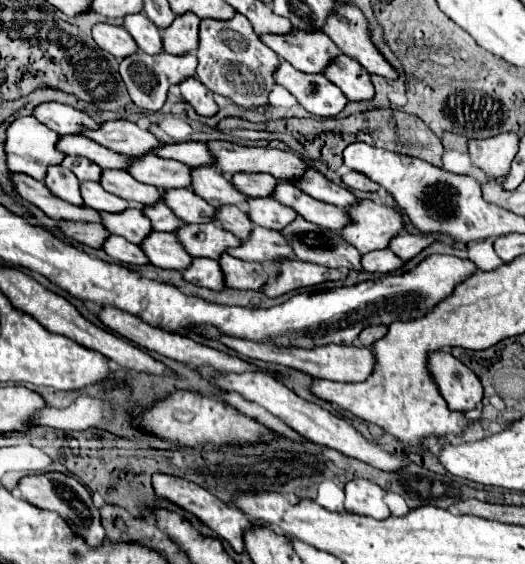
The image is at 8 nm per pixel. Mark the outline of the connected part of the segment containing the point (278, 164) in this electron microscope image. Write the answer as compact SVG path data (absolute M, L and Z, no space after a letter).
M210 140L206 142L208 150L216 156L216 168L222 174L236 172L268 172L278 182L300 176L308 168L304 160L300 160L294 152L270 150L270 148L246 148L234 142Z

